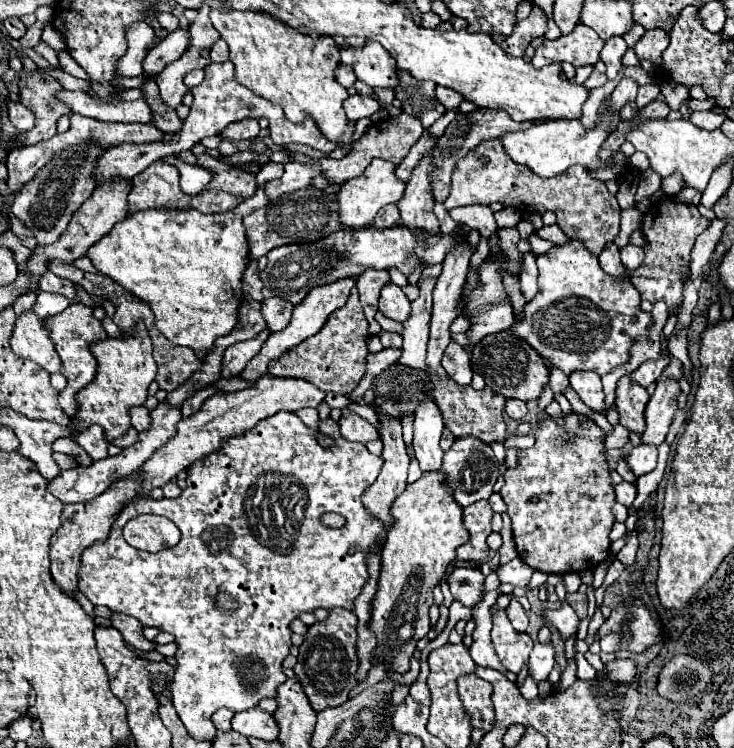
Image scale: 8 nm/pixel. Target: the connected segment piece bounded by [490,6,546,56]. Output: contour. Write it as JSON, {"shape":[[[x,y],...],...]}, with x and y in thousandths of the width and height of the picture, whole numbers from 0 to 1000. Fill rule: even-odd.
{"shape":[[[728,8],[722,21],[717,27],[708,27],[700,35],[698,45],[692,45],[692,48],[668,45],[668,48],[678,61],[684,61],[689,70],[695,70],[695,75],[714,75],[722,56],[733,48],[741,48],[741,43],[744,43],[744,19],[738,19],[738,13],[733,13],[733,8]]]}

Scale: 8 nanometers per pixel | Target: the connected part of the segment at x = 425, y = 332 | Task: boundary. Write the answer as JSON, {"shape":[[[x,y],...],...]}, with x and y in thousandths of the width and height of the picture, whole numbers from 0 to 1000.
{"shape":[[[572,372],[572,396],[561,404],[561,417],[553,430],[548,430],[548,476],[545,487],[567,495],[580,495],[580,460],[586,449],[586,417],[589,417],[589,388],[594,372]]]}

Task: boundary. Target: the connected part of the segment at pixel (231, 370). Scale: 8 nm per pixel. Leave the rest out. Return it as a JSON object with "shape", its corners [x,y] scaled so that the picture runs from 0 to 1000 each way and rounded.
{"shape":[[[360,441],[351,452],[346,452],[341,457],[324,457],[324,460],[308,465],[305,481],[302,481],[302,505],[324,503],[332,495],[332,489],[351,473],[351,468],[362,457],[365,447],[368,447],[368,441]]]}

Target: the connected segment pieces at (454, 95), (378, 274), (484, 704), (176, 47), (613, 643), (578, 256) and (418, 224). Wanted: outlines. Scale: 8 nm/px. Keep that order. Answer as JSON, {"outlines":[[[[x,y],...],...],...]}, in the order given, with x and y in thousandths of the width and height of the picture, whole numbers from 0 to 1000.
{"outlines":[[[[597,115],[597,118],[594,118],[594,131],[597,131],[597,136],[599,136],[605,144],[624,144],[627,136],[632,134],[629,126],[624,126],[621,120],[605,118],[605,115]]],[[[499,361],[499,366],[488,369],[488,390],[490,390],[490,404],[496,412],[496,420],[503,432],[504,449],[515,449],[519,436],[511,428],[512,414],[515,414],[515,393],[523,380],[531,377],[531,369],[526,361]]],[[[638,901],[638,906],[624,909],[624,922],[635,952],[640,955],[646,973],[657,973],[668,979],[673,971],[673,941],[670,941],[670,914],[651,906],[649,901]]],[[[251,40],[232,43],[196,78],[196,99],[213,104],[232,83],[237,83],[240,78],[245,78],[253,70],[253,61],[256,61],[256,43],[251,43]]],[[[828,848],[828,850],[823,850],[823,853],[817,856],[817,864],[820,864],[820,869],[826,869],[826,872],[842,874],[842,872],[847,869],[847,850],[845,850],[845,848]]],[[[777,321],[768,329],[752,329],[749,337],[733,342],[733,361],[736,388],[730,398],[717,406],[714,428],[703,428],[698,444],[703,444],[708,452],[717,452],[717,457],[722,457],[728,468],[744,476],[757,492],[763,492],[774,503],[782,495],[809,495],[815,503],[823,503],[834,492],[853,487],[858,481],[858,463],[872,449],[880,449],[888,433],[888,422],[872,414],[872,393],[861,382],[858,366],[826,366],[815,353],[815,342],[801,337],[793,321]]],[[[580,206],[580,211],[575,211],[575,217],[564,225],[564,233],[553,246],[553,257],[542,270],[545,299],[564,307],[567,313],[572,307],[580,307],[583,313],[594,313],[599,307],[597,294],[589,283],[591,265],[583,241],[586,222],[589,222],[589,206]]]]}

